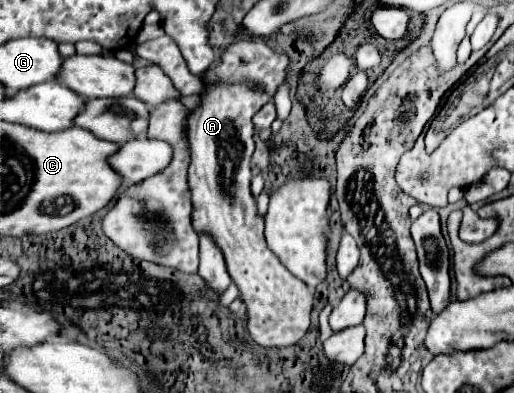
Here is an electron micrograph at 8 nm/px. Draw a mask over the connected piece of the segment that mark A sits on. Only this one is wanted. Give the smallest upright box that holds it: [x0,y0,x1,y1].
[187,37,313,347]

